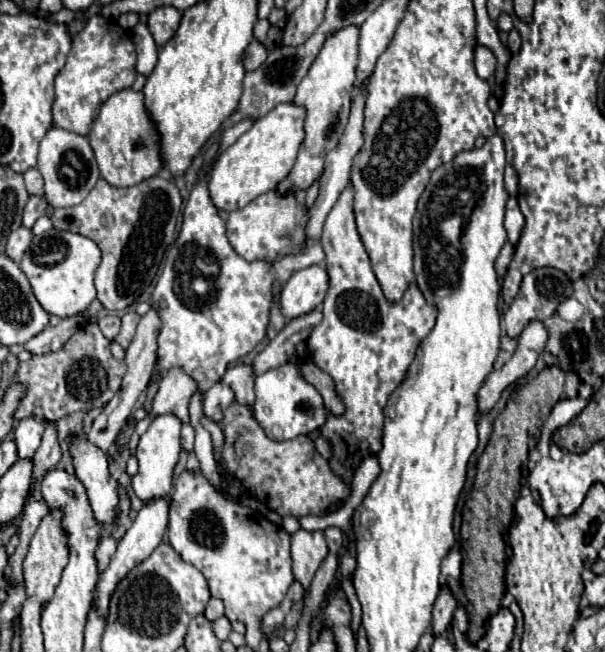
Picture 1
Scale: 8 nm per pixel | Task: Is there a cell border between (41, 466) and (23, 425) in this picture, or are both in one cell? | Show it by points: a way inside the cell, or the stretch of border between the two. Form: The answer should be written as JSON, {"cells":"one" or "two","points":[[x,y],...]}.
{"cells":"two","points":[[32,461],[36,450],[42,445],[45,423]]}

